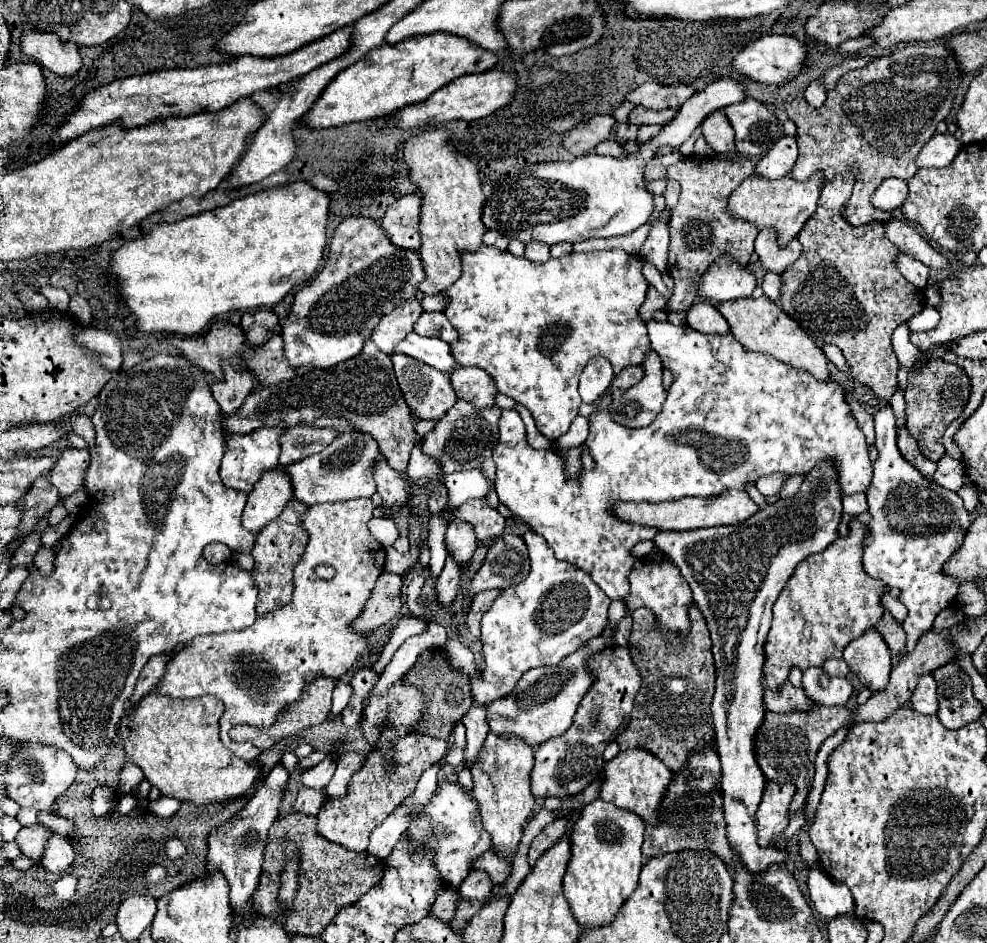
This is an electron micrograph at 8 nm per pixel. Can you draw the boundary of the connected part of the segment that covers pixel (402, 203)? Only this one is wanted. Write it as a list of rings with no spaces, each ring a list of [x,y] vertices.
[[[405,194],[387,208],[381,226],[385,226],[385,232],[389,234],[395,246],[419,250],[421,242],[419,218],[421,218],[421,196]]]

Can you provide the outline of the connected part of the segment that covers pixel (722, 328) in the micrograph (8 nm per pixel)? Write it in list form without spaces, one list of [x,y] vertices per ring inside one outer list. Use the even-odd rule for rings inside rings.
[[[699,302],[699,304],[693,304],[689,310],[687,310],[687,324],[699,332],[705,332],[705,334],[711,334],[711,332],[727,332],[729,330],[729,324],[723,316],[719,316],[719,310],[713,306],[713,304],[707,304],[707,302]]]

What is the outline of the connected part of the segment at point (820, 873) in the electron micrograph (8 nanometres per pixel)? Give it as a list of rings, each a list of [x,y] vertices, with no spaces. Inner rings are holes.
[[[813,868],[809,872],[809,898],[815,910],[823,918],[839,918],[839,916],[853,916],[853,896],[849,888],[841,882],[833,882],[821,868]]]

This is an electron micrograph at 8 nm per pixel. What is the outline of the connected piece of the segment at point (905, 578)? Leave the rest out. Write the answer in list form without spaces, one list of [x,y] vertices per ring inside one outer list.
[[[891,406],[879,408],[873,418],[879,458],[873,464],[873,480],[867,488],[871,522],[869,536],[863,542],[863,568],[871,578],[901,590],[899,600],[909,610],[909,616],[903,622],[907,632],[905,650],[911,652],[921,634],[933,626],[935,616],[955,604],[959,580],[943,576],[941,566],[961,546],[971,518],[963,508],[963,500],[955,492],[935,484],[933,480],[929,482],[901,456]]]

